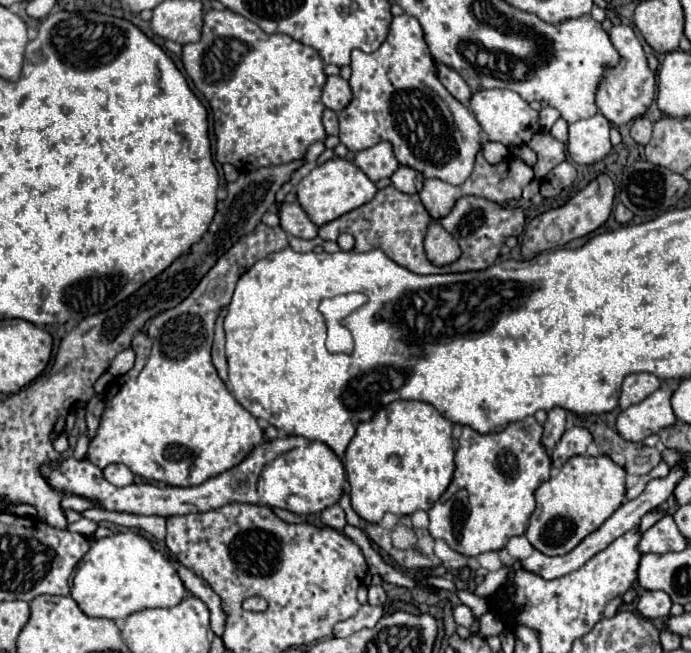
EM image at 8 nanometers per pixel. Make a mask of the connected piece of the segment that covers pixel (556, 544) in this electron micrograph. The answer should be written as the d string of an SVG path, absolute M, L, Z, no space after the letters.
M573 456L535 492L537 508L531 514L529 528L525 532L531 546L545 556L571 552L623 504L627 492L625 478L625 468L615 464L609 456Z

